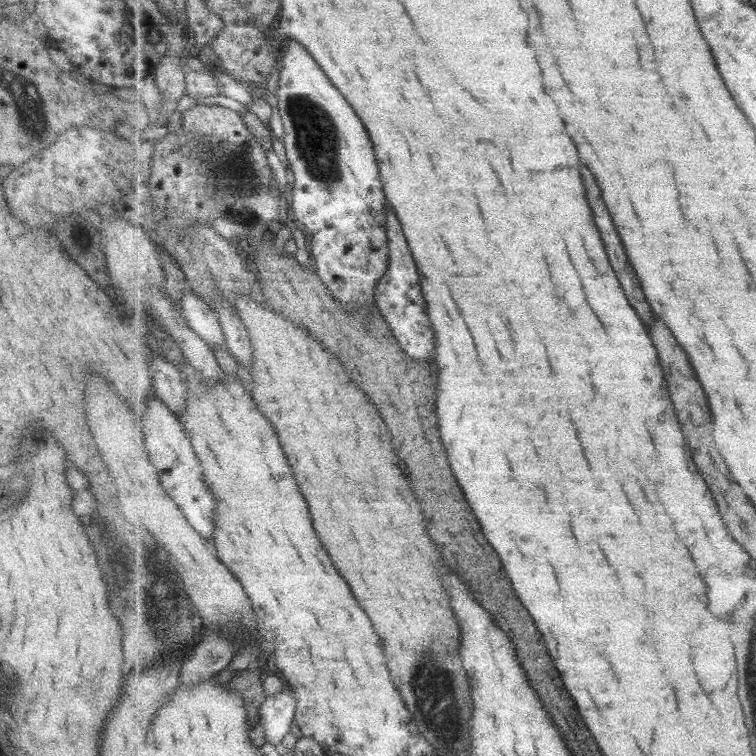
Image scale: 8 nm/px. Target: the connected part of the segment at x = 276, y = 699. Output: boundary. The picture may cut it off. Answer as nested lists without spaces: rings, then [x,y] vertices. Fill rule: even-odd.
[[[280,691],[267,697],[261,706],[260,723],[265,730],[265,741],[279,748],[280,742],[291,730],[291,724],[296,723],[297,697],[295,692]]]

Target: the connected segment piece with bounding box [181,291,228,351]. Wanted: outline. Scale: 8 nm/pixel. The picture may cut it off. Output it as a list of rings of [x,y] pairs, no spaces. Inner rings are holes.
[[[186,292],[181,311],[188,325],[212,348],[228,350],[227,339],[218,314],[195,292]]]

